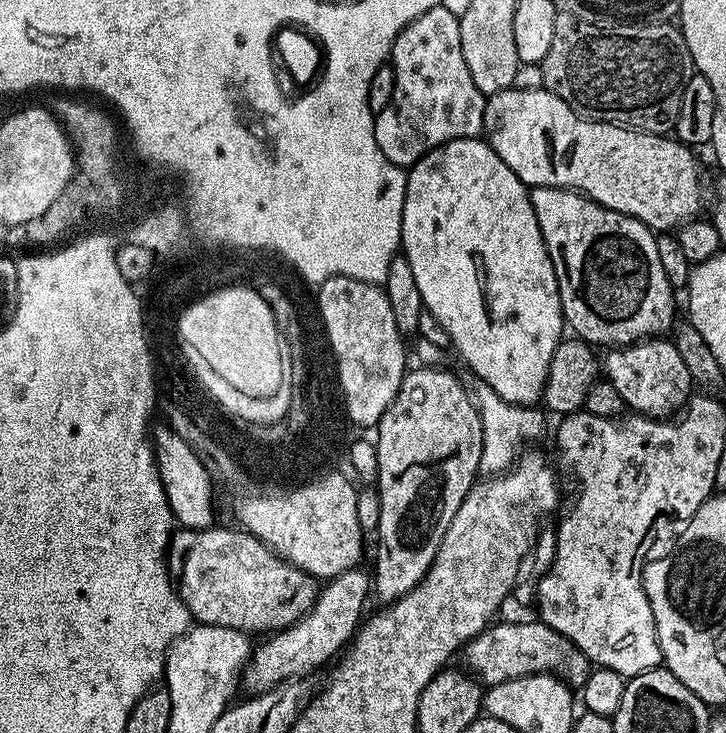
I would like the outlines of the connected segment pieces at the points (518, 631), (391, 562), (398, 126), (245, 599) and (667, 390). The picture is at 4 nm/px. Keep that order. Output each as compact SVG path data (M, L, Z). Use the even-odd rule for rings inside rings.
M536 618L525 624L493 623L464 645L463 656L463 667L484 686L553 672L561 676L570 687L580 690L588 681L590 673L590 661L581 648Z
M416 366L413 372L412 369L405 371L404 381L400 384L398 394L382 414L380 423L375 425L374 428L374 433L376 432L374 443L376 446L376 457L378 458L375 483L378 485L381 506L378 537L380 536L380 544L384 547L384 552L380 552L376 556L376 576L374 572L374 596L375 599L377 596L378 599L384 600L380 602L400 600L407 592L414 590L414 586L418 586L418 582L424 577L426 570L430 570L430 566L434 562L434 554L438 554L438 546L442 546L442 538L446 534L448 527L454 522L454 514L458 514L458 506L462 506L466 494L478 480L480 459L482 458L482 418L478 414L476 403L472 401L471 391L454 373L447 372L448 370L444 366L439 368Z
M442 6L431 8L403 28L392 43L390 65L394 74L393 96L385 109L374 116L374 138L378 142L378 150L382 150L390 162L411 166L418 163L427 152L433 152L446 142L470 140L483 133L486 97L482 90L478 90L478 86L474 86L474 78L470 78L466 58L462 58L460 18L450 14L450 10Z
M239 527L219 528L184 528L172 533L172 542L168 546L168 567L176 570L180 560L184 565L178 572L178 591L193 621L233 628L239 632L255 634L272 634L281 628L289 628L291 624L301 620L311 612L318 595L317 577L302 571L288 560L284 560L277 552L272 551L267 544L254 538Z
M649 338L638 344L626 344L611 349L608 357L603 357L602 368L606 379L622 394L625 405L633 413L653 418L668 418L679 413L694 395L694 385L690 378L690 370L686 370L686 362L682 362L682 354L678 354L675 343L668 338Z

